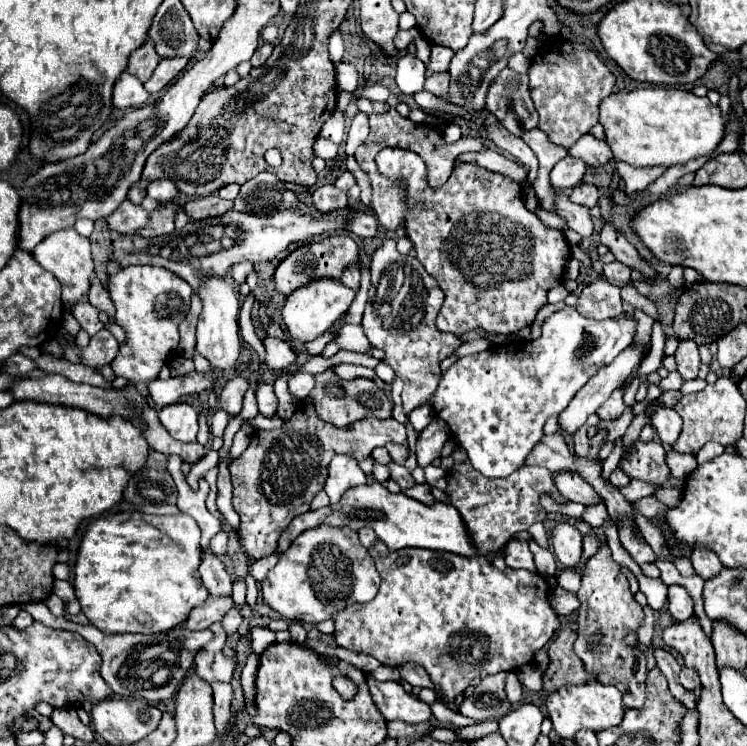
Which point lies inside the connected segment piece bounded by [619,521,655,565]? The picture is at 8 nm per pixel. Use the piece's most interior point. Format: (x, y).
(641, 552)

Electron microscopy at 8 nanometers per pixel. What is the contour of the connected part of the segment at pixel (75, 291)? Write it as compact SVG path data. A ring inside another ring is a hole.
M73 227L67 231L57 231L55 235L49 235L47 239L43 239L33 249L33 257L41 267L45 267L49 273L53 273L59 279L59 283L63 287L63 307L65 307L65 311L71 313L75 309L75 305L87 295L87 291L91 287L91 277L95 273L89 239L79 235Z

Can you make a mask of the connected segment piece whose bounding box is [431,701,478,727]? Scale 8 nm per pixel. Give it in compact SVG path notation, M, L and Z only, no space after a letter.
M436 701L431 705L431 711L433 716L442 723L451 723L458 727L466 727L478 723L474 719L461 715L460 712L455 713L443 705L443 703L439 703L439 701Z

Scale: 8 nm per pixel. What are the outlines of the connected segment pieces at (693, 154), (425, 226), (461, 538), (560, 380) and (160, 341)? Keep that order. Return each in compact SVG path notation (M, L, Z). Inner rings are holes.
M643 87L629 93L613 93L601 103L601 125L605 127L605 139L613 151L615 159L621 159L633 167L651 167L651 165L677 165L687 163L697 157L711 155L725 135L727 121L719 105L711 105L707 97L697 97L691 91L675 87Z
M387 147L379 151L375 161L381 175L387 175L389 179L407 179L411 203L417 207L411 215L407 215L405 227L415 245L415 257L437 279L445 293L445 303L437 315L441 331L463 335L475 327L483 327L487 333L509 335L531 325L539 307L547 303L547 291L563 283L563 267L571 257L571 245L561 231L545 227L535 213L525 209L521 185L475 163L459 161L453 165L453 173L447 183L435 189L429 185L429 171L423 157L401 147Z
M369 483L369 485L353 487L349 495L345 495L339 501L339 505L331 505L331 507L333 513L325 519L325 523L349 525L353 531L359 531L361 527L371 527L377 533L377 537L389 547L389 551L397 551L403 547L423 547L423 549L449 551L465 557L481 555L459 511L453 505L441 501L435 501L433 505L425 505L425 503L417 503L405 493L395 495L381 483Z
M563 307L547 317L541 325L541 337L525 343L503 343L499 347L487 349L479 355L463 357L455 365L451 365L439 383L439 391L431 405L435 413L449 425L455 441L461 449L467 451L471 465L489 479L507 477L511 471L519 469L533 449L533 445L543 437L543 425L551 415L559 415L575 393L589 381L589 377L601 367L609 365L623 349L627 349L633 341L635 319L629 315L621 315L613 321L591 321L575 307ZM589 347L589 355L581 357L579 349Z
M131 265L131 267L119 269L117 273L109 275L107 287L111 293L111 301L117 309L115 319L127 333L125 343L119 347L117 357L111 361L111 369L115 371L117 377L125 377L127 381L133 381L133 383L157 379L159 371L167 365L167 359L173 359L173 355L177 353L175 349L179 347L179 323L189 313L193 289L187 283L183 283L183 279L179 279L177 275L171 275L171 271L163 267L153 267L153 265Z

